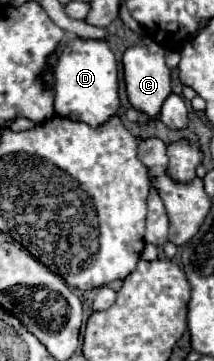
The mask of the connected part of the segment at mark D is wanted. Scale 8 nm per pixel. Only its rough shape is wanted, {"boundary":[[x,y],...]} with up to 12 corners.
{"boundary":[[68,40],[54,110],[92,128],[120,108],[106,40]]}

